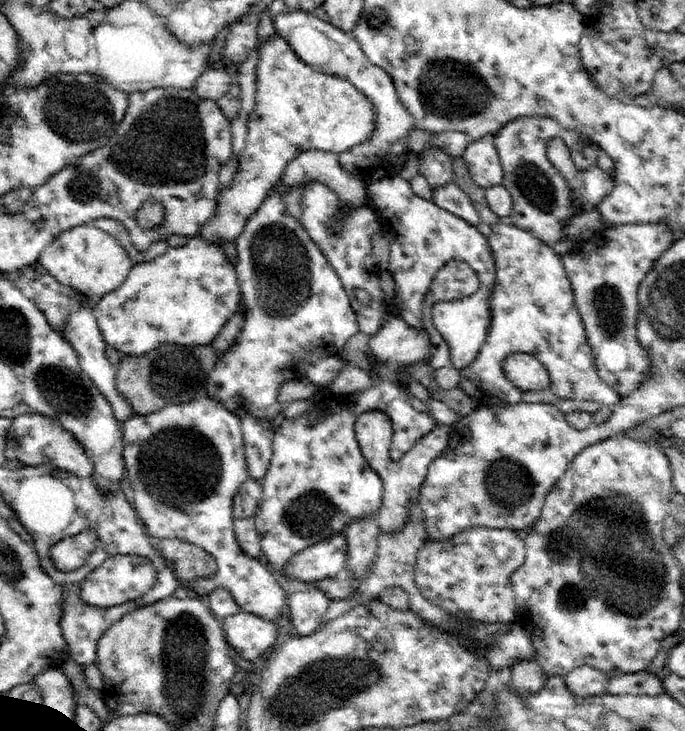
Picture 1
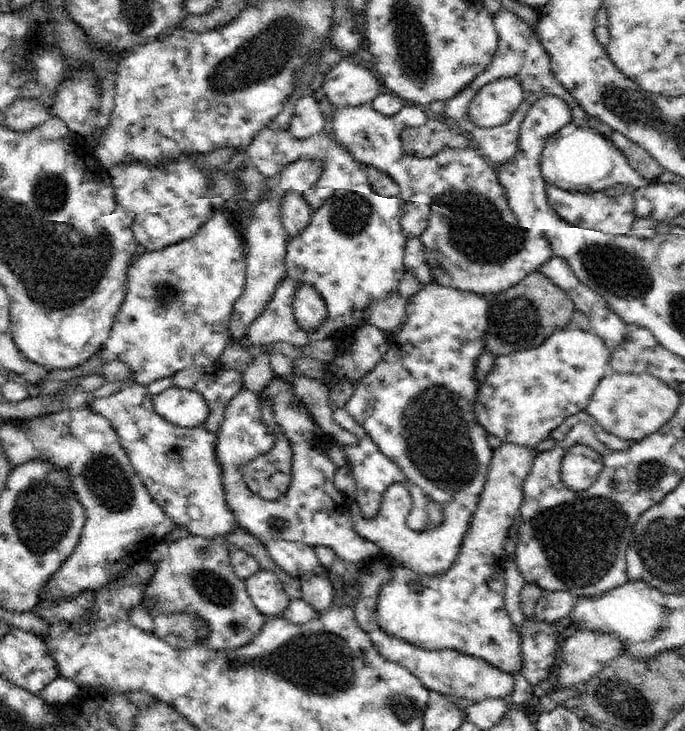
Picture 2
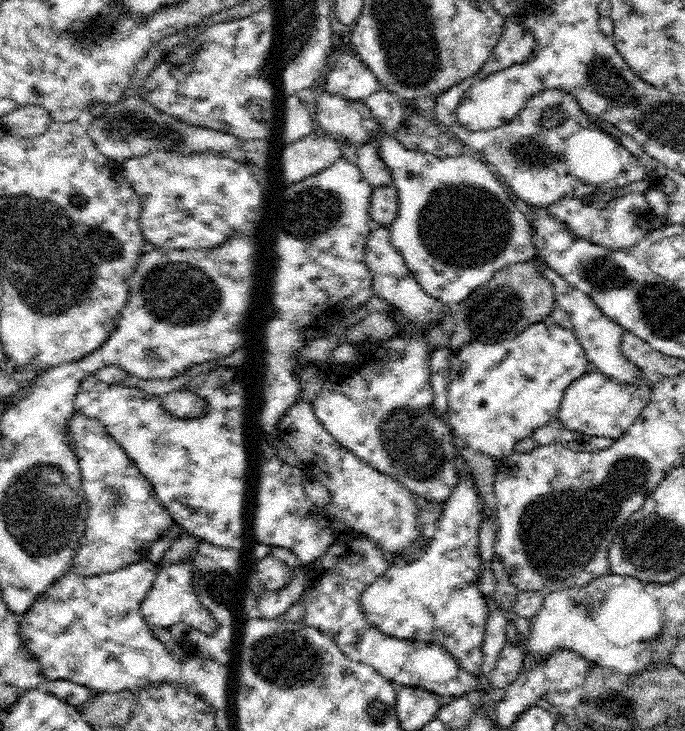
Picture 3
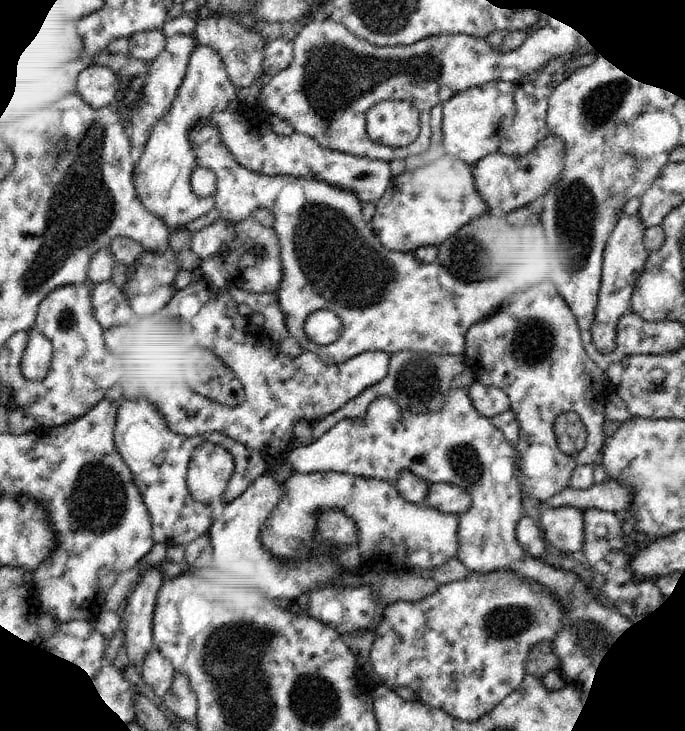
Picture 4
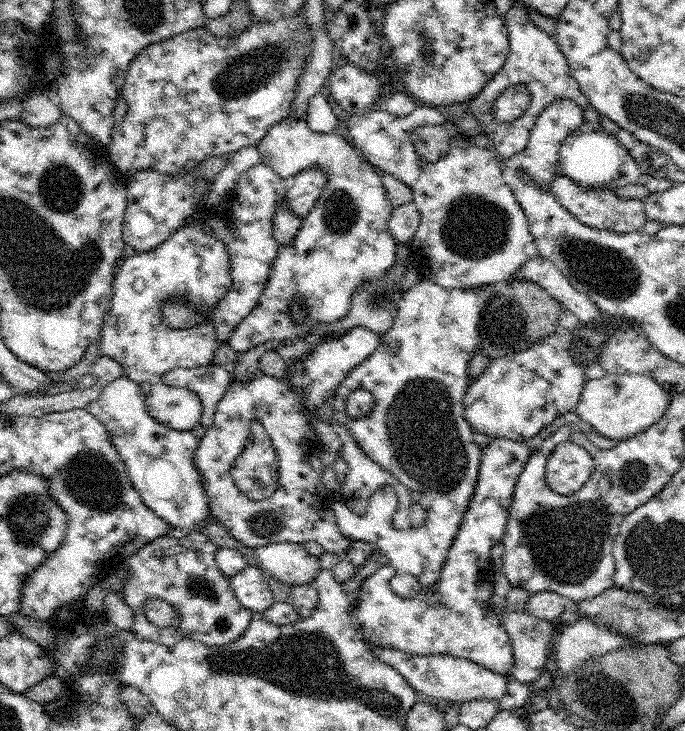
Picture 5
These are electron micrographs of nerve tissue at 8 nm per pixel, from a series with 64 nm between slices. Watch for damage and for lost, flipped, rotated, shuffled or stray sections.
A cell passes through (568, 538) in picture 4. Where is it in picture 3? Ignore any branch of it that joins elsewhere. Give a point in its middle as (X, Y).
(350, 79)

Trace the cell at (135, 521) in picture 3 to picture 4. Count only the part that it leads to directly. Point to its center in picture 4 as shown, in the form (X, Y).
(103, 527)

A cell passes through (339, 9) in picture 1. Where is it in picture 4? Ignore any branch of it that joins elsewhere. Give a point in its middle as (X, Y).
(97, 85)

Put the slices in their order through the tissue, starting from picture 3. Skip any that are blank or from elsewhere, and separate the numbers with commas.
3, 1, 2, 5, 4

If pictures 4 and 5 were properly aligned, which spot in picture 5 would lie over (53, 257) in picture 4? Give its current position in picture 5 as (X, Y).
(254, 661)

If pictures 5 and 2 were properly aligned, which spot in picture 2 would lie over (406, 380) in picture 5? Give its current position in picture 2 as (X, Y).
(418, 380)

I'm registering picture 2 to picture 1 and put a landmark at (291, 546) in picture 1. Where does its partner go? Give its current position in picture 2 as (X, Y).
(336, 178)

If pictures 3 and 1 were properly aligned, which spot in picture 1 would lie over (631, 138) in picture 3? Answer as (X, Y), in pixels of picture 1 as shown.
(1, 513)

